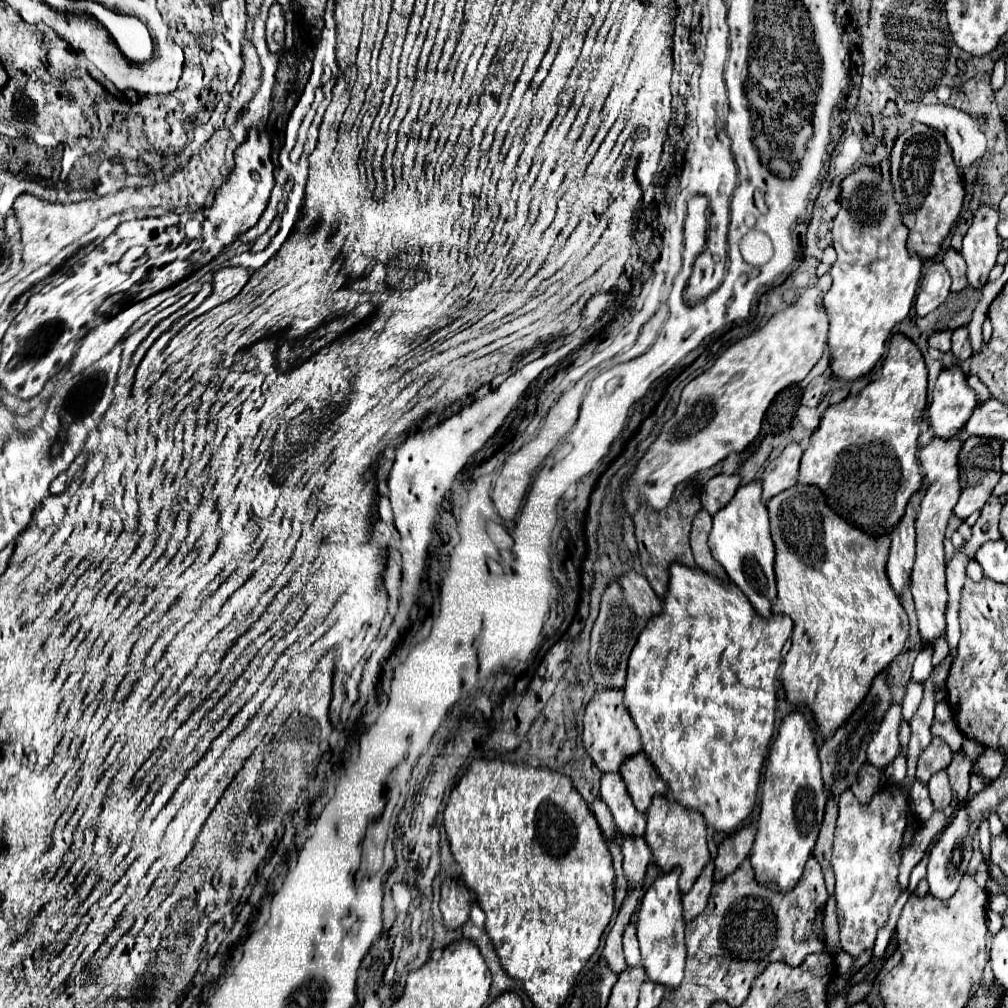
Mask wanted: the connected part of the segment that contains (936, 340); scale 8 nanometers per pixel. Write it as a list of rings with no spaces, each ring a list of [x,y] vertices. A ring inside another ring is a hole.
[[[952,329],[934,331],[930,335],[930,347],[940,349],[940,351],[950,351],[950,337],[952,337]]]

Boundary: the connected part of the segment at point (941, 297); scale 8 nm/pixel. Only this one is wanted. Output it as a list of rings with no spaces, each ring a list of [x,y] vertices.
[[[938,261],[930,265],[920,281],[920,289],[916,295],[916,315],[924,317],[926,313],[940,307],[950,293],[950,277],[944,265]]]

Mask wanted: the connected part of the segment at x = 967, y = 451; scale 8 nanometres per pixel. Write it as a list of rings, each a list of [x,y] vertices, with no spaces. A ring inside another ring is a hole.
[[[968,437],[962,445],[960,451],[960,485],[962,485],[962,495],[954,507],[954,515],[960,519],[970,517],[974,511],[982,509],[984,503],[990,499],[992,489],[996,487],[996,483],[1002,477],[1002,469],[1000,469],[1000,449],[1002,449],[1002,441],[996,441],[996,437]]]

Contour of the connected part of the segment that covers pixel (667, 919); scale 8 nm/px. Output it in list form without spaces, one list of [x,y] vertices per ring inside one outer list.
[[[680,869],[660,875],[644,893],[638,911],[638,941],[642,951],[642,965],[650,981],[678,987],[684,977],[686,945],[684,945],[684,917],[682,917],[682,893],[678,889]]]

